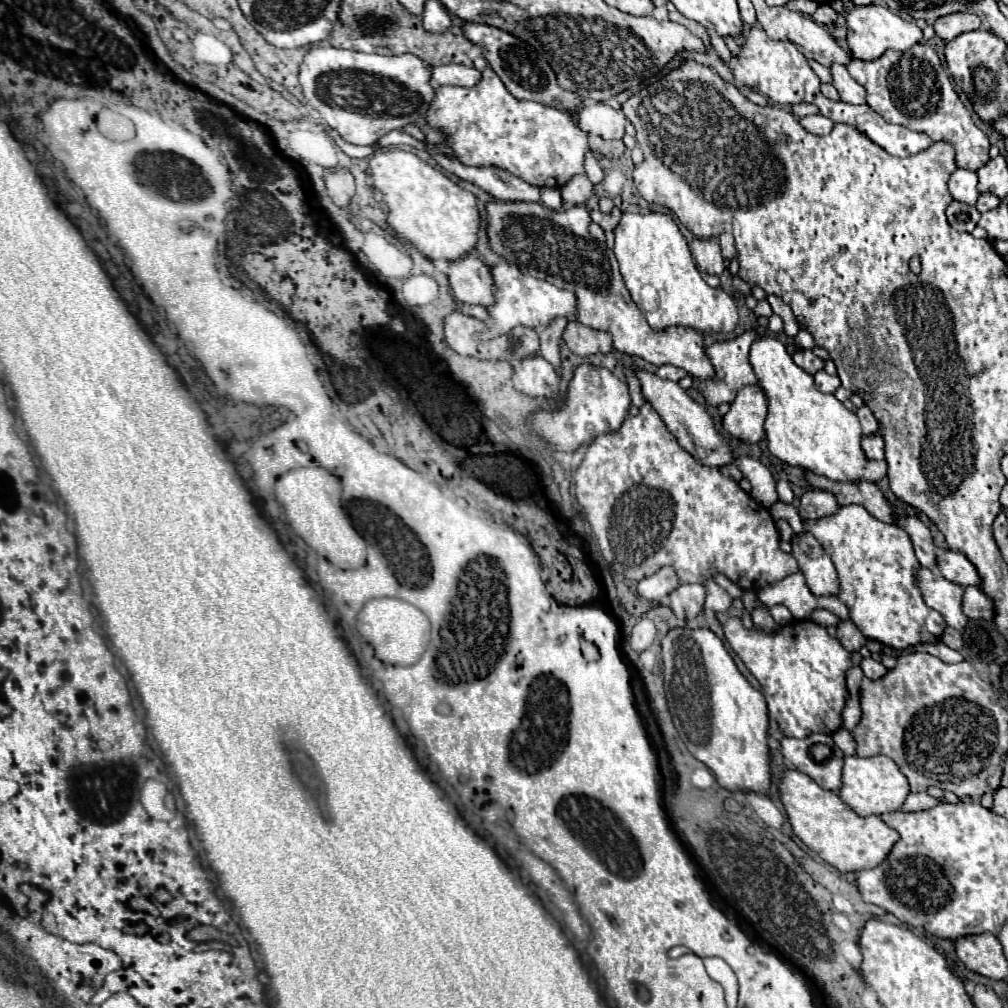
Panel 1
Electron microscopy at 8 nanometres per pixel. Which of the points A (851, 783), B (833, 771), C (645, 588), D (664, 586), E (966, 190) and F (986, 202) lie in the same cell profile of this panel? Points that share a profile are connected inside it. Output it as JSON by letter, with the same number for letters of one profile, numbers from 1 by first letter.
{"A":1,"B":2,"C":3,"D":3,"E":4,"F":5}

